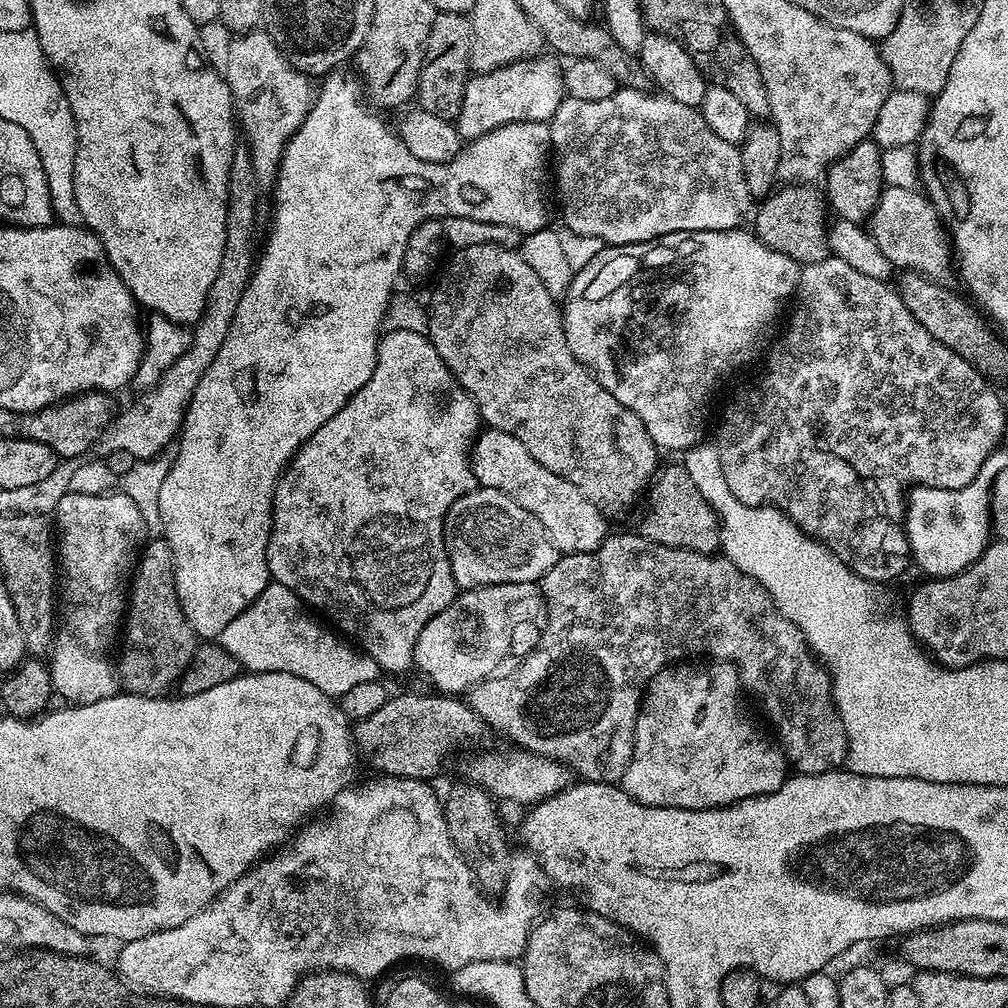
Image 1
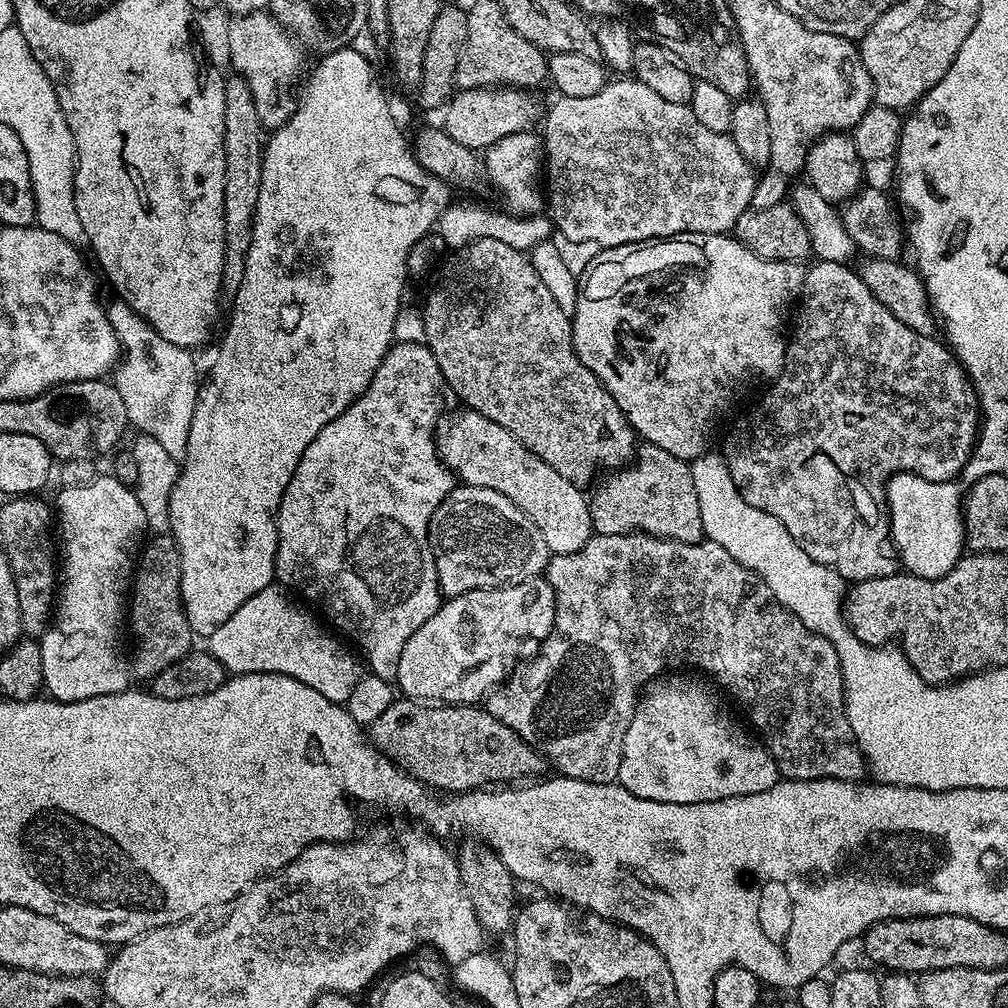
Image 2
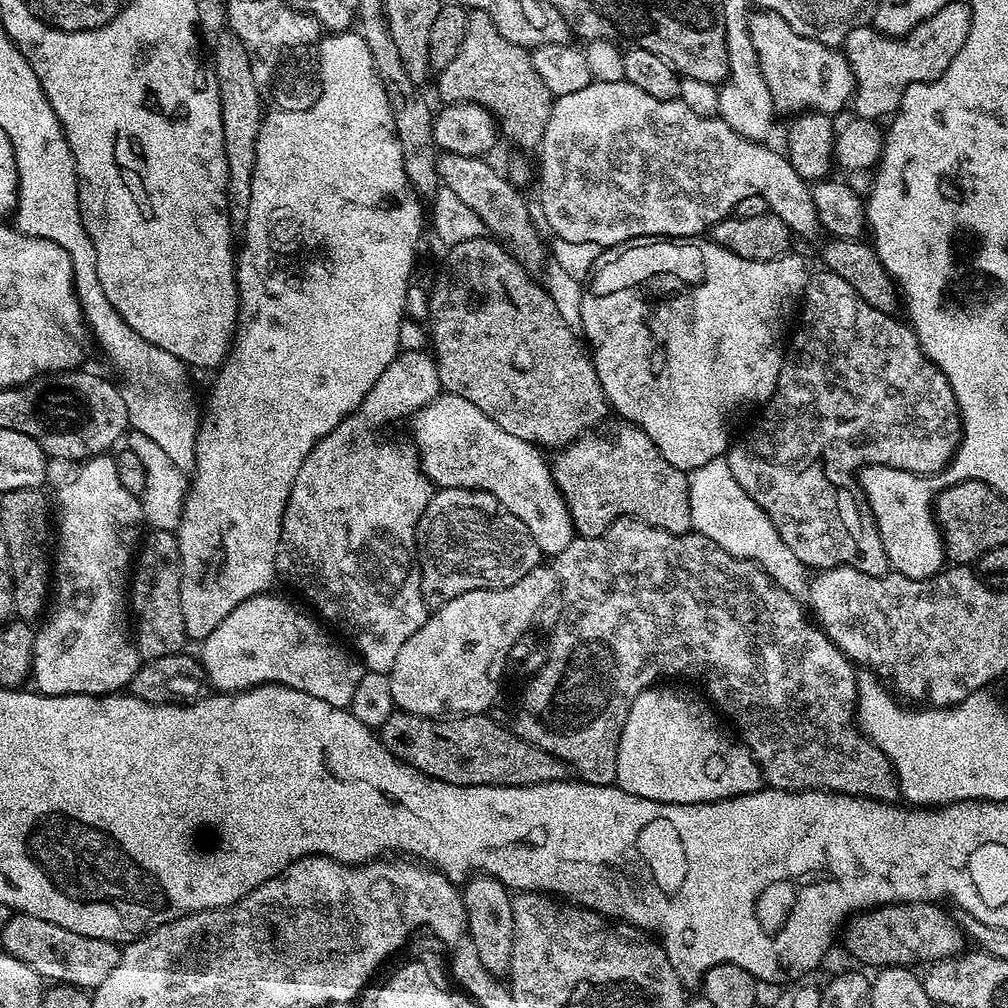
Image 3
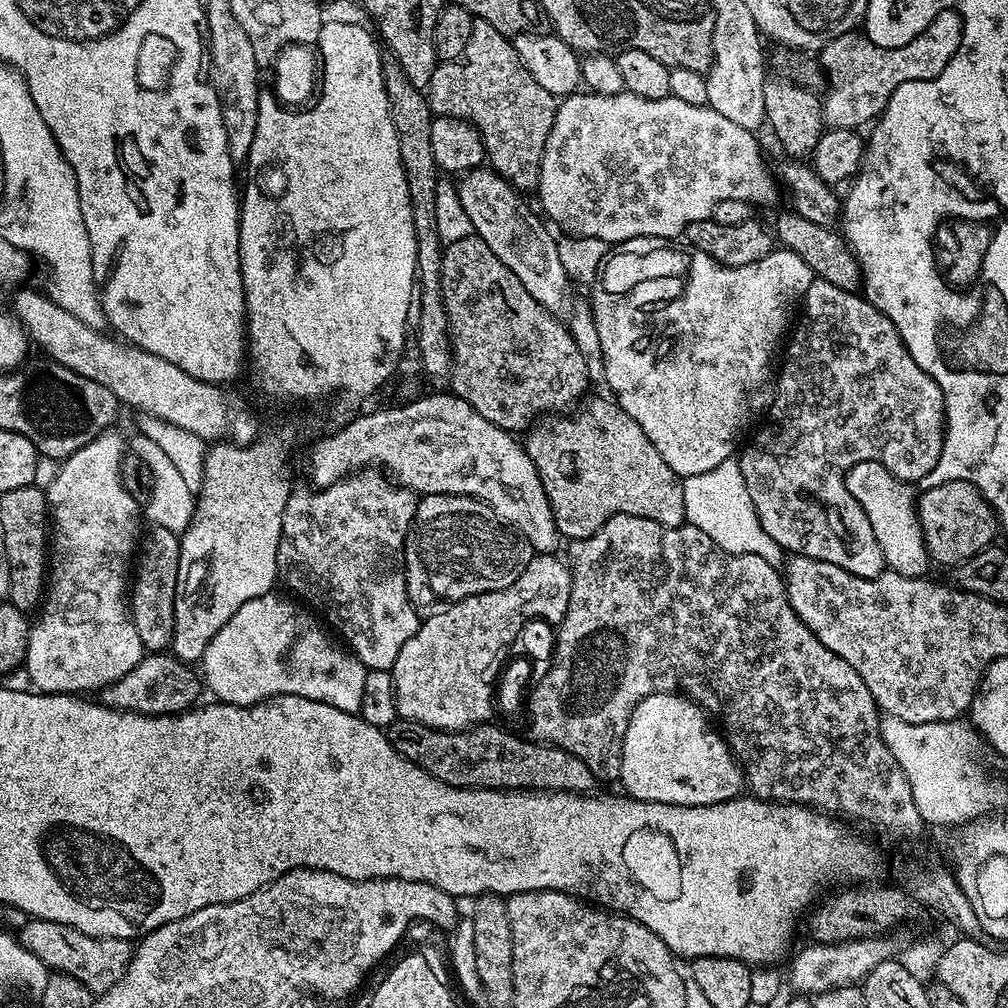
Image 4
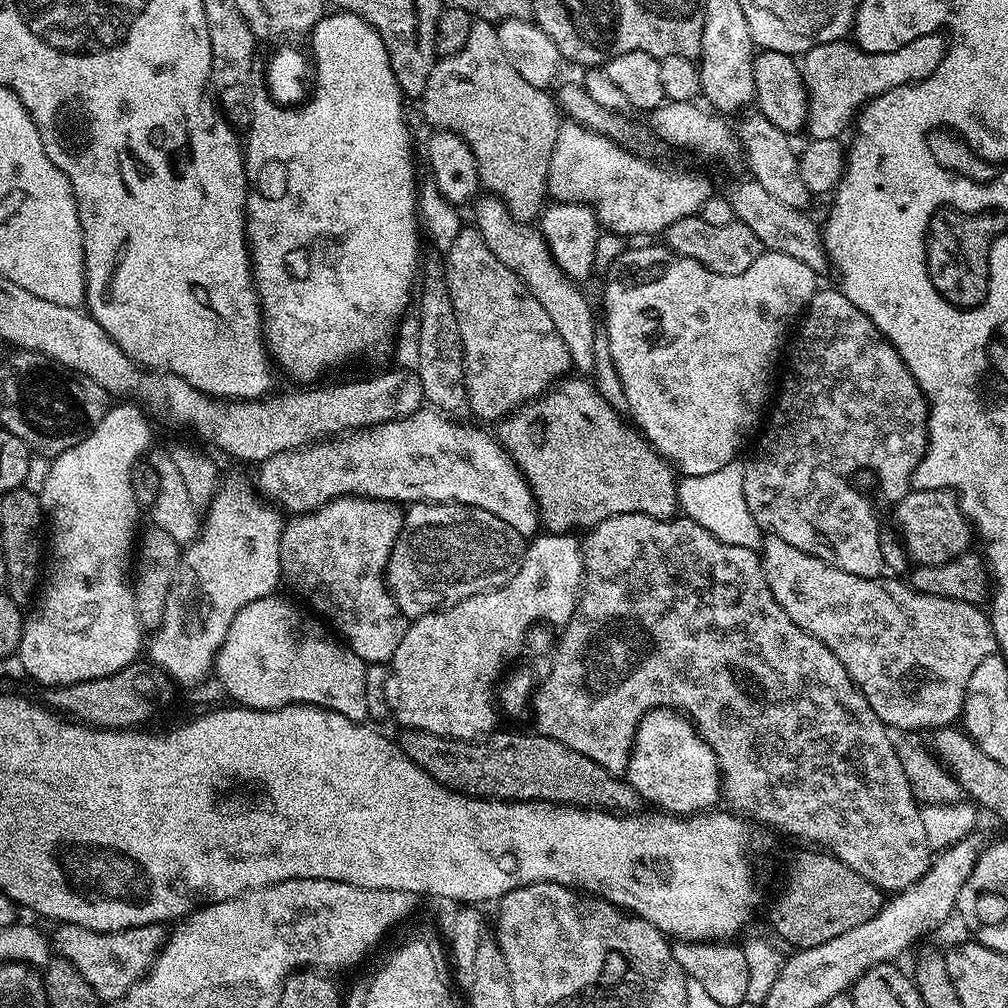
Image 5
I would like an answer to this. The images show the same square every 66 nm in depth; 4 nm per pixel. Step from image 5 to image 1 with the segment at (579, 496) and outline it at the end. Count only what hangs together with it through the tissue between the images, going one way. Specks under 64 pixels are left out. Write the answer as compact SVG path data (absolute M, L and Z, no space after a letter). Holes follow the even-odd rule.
M683 463L668 464L657 471L651 484L646 488L648 509L639 531L647 540L658 542L671 548L685 548L691 552L715 553L720 548L720 525L716 512L694 486L690 474L686 474Z

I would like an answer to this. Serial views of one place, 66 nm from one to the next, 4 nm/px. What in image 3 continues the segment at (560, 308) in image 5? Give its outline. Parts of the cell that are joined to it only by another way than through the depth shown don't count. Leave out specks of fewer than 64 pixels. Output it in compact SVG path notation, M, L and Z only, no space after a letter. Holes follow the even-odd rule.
M457 152L437 155L436 169L440 175L440 183L453 192L451 195L457 201L465 203L482 218L487 231L511 252L512 257L527 272L539 273L539 268L541 271L546 264L546 244L540 241L541 233L532 220L533 209L524 201L524 196L520 193L523 191L503 171L491 168L486 161L487 159L479 156L463 156Z

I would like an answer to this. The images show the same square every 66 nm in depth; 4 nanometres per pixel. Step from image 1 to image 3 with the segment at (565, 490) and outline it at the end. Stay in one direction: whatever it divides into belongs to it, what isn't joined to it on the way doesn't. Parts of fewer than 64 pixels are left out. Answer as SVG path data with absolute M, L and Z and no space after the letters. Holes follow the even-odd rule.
M444 392L434 397L429 404L415 413L411 420L411 443L420 457L420 467L437 489L472 488L475 492L488 492L494 498L498 498L500 505L510 510L514 518L522 518L522 522L526 522L526 530L534 534L534 542L538 542L545 557L555 558L562 554L562 550L566 550L566 546L570 546L574 539L572 515L566 506L564 495L554 482L549 461L537 445L522 438L514 438L514 434L502 430L498 422L486 418L486 414L482 414L482 410L474 406L474 402L466 402L466 398L453 392Z

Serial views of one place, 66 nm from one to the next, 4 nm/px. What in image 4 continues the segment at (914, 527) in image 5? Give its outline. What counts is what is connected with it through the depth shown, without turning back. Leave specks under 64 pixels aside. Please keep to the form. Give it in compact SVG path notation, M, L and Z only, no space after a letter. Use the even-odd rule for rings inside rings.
M965 480L946 481L933 488L924 488L916 502L917 518L924 536L925 550L933 565L955 566L989 547L998 536L996 513L982 493Z

